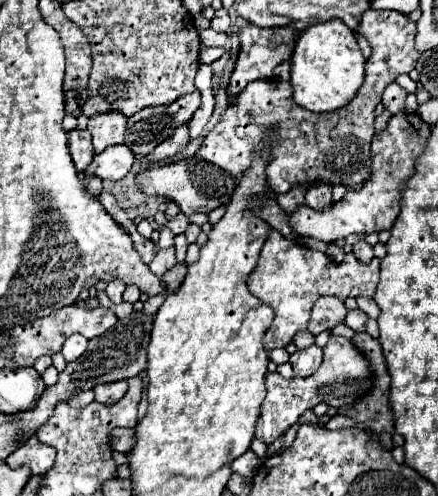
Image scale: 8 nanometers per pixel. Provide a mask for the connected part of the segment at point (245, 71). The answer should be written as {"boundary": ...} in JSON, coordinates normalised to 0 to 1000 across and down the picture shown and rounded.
{"boundary":[[[559,52],[550,65],[550,105],[523,165],[523,202],[532,206],[541,190],[550,190],[550,181],[578,165],[578,161],[605,161],[619,157],[623,137],[646,125],[660,121],[660,109],[669,101],[669,81],[678,77],[678,60],[669,56],[591,56],[591,52]]]}

